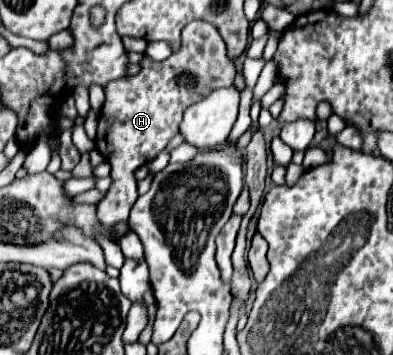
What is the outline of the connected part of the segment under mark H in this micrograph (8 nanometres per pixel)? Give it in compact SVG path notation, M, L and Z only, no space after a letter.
M191 21L181 35L181 47L165 61L153 61L147 55L139 61L141 71L135 77L115 79L105 85L105 103L99 113L95 147L111 165L111 189L97 203L97 219L115 235L115 225L127 223L127 215L137 199L135 169L153 161L177 135L183 111L205 99L211 91L233 87L235 63L227 55L227 45L219 29L207 21Z

